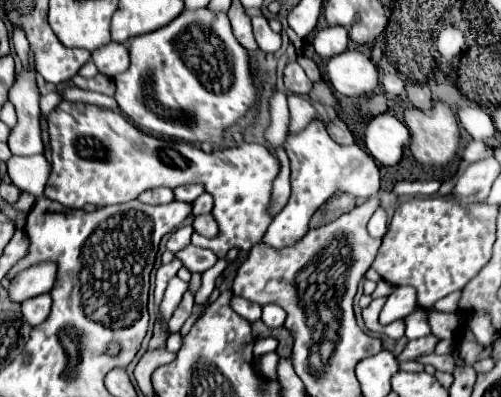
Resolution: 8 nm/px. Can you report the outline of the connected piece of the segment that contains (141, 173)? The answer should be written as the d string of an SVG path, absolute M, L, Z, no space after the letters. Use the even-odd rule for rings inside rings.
M61 101L57 105L57 109L53 109L53 113L49 115L49 127L51 127L49 133L51 133L51 145L53 145L53 169L51 169L49 181L45 185L45 197L59 201L65 207L81 209L85 203L115 205L115 203L134 200L139 193L153 189L153 187L173 189L179 185L197 183L197 185L203 185L209 195L215 195L215 221L219 225L219 235L209 239L209 237L201 237L200 234L194 232L191 236L191 243L211 249L217 257L225 257L229 249L239 249L245 253L251 251L251 247L263 239L263 235L269 227L269 221L273 221L269 207L271 207L273 181L277 179L277 175L281 171L281 163L267 145L243 143L239 147L203 153L193 143L153 137L153 135L137 129L121 113L115 113L105 107L81 103L81 101L79 103Z

